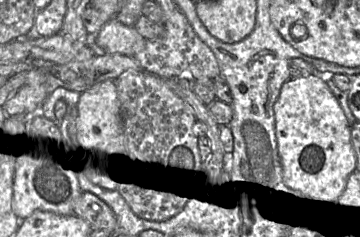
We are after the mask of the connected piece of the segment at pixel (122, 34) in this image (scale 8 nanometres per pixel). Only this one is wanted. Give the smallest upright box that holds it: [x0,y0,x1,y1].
[96,17,146,56]

